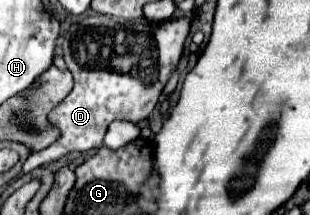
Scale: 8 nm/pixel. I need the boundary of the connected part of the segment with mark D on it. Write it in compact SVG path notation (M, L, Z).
M88 16L86 20L72 24L68 28L68 32L64 34L62 56L66 60L68 70L74 76L74 88L48 114L48 122L50 122L50 126L60 130L60 138L54 144L50 144L48 148L30 156L24 162L22 172L28 174L38 166L46 166L46 164L66 156L68 152L76 152L76 150L86 152L86 150L100 148L102 138L106 134L106 128L114 120L126 120L132 124L140 124L142 120L146 120L152 114L164 84L168 82L170 74L176 70L176 66L180 62L182 48L184 48L184 42L188 38L188 30L190 30L188 18L174 18L174 20L166 20L162 24L148 24L144 20L118 24L118 22L114 22L114 18L108 18L108 16Z

